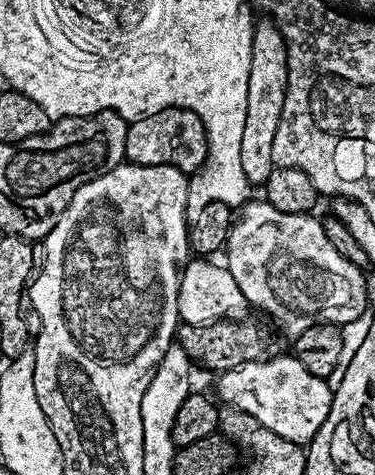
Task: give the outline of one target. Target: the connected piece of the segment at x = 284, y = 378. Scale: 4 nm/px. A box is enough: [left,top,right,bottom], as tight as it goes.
[218,354,332,445]

